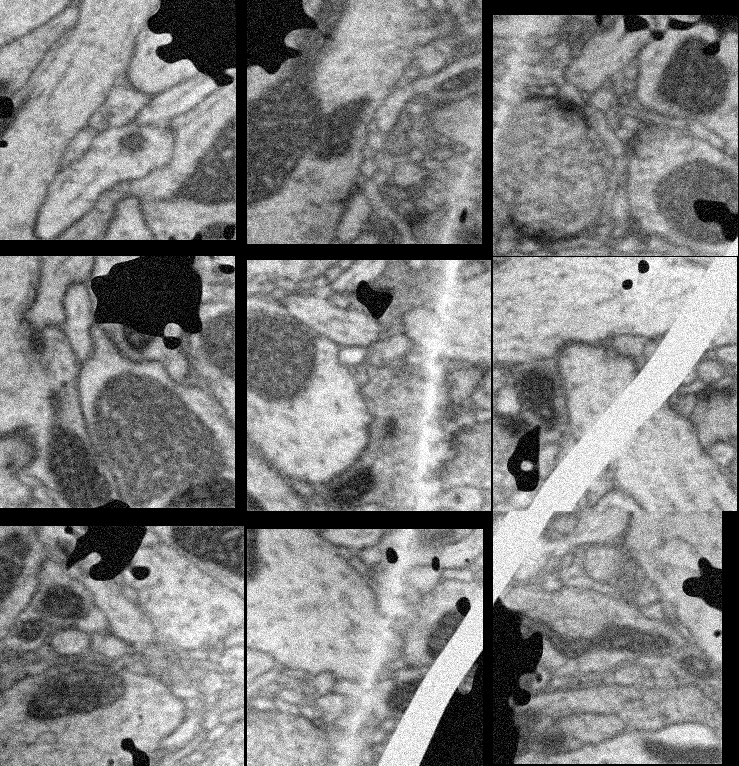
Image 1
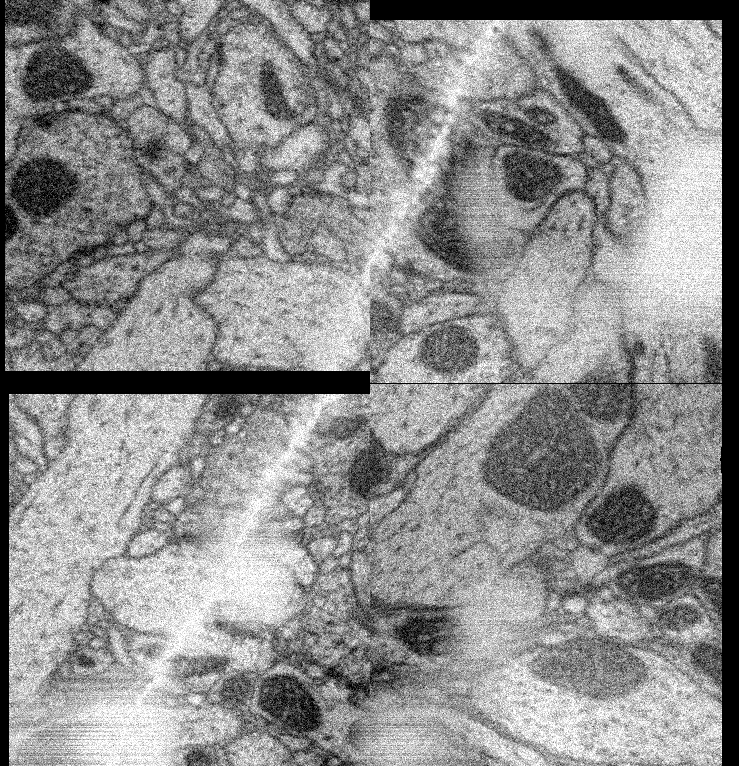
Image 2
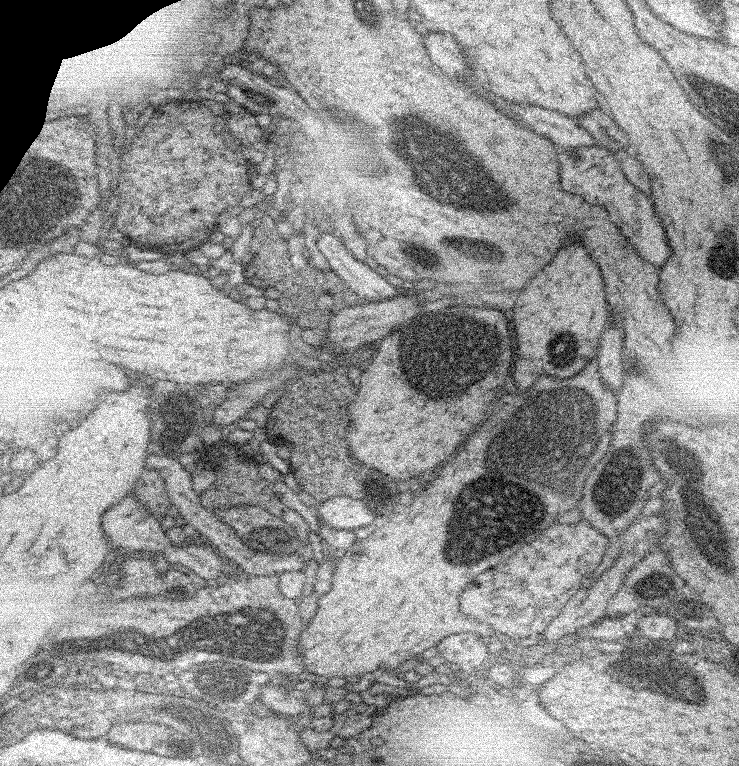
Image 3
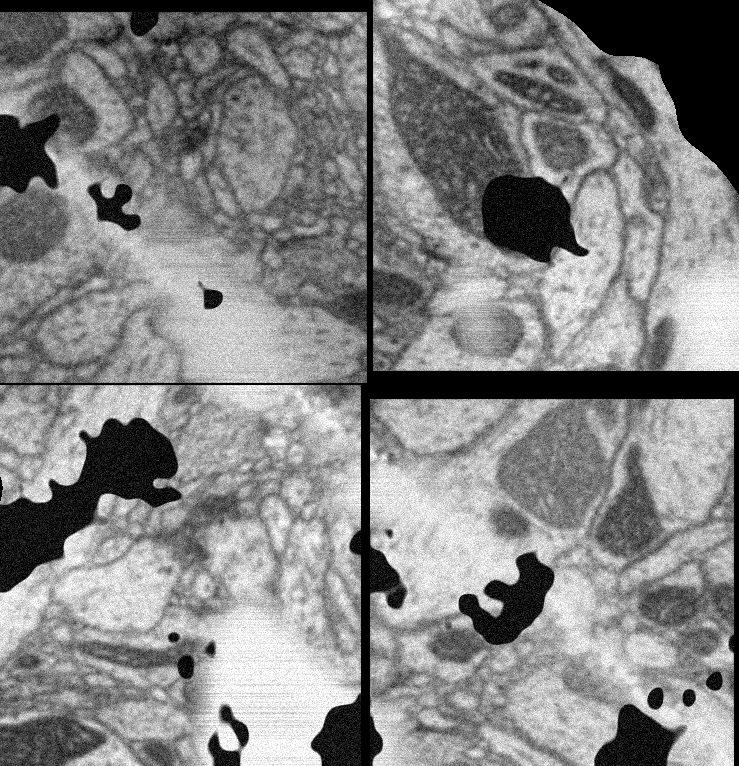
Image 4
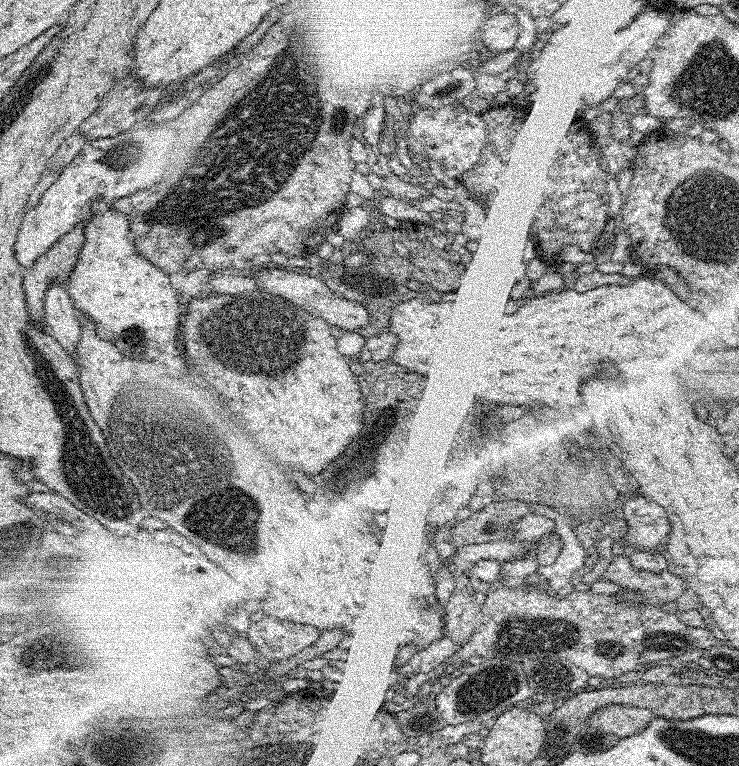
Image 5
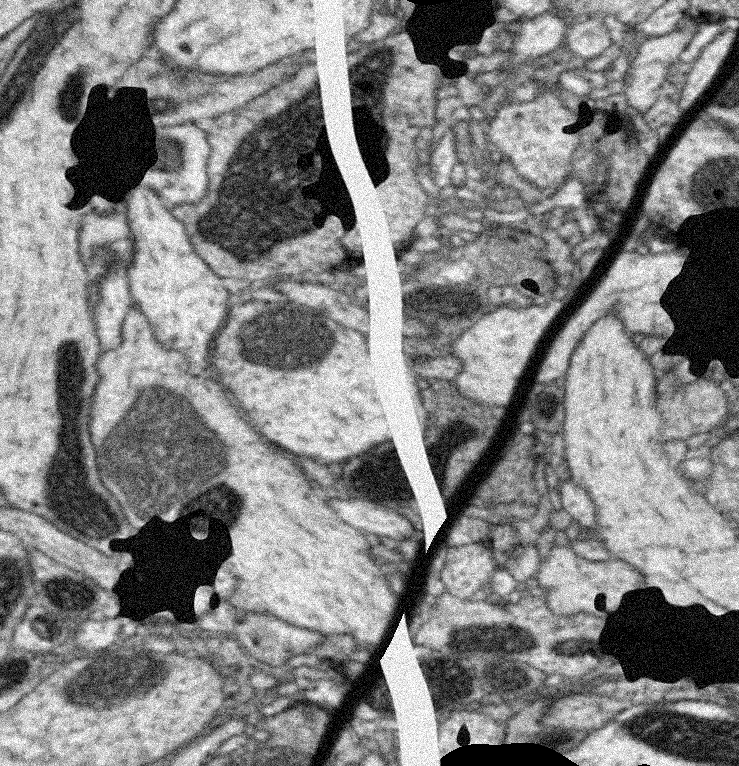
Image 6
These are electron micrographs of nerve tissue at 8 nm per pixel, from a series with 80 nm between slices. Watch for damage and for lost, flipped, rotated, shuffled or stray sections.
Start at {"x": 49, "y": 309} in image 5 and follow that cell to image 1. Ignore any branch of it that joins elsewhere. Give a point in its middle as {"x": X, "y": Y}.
{"x": 78, "y": 307}

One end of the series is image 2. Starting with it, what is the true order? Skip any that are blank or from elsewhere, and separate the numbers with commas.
2, 4, 6, 5, 1, 3

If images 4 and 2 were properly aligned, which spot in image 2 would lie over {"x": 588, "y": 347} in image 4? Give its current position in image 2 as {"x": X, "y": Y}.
{"x": 554, "y": 367}

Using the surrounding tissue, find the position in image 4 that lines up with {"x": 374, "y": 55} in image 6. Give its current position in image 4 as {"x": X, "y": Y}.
{"x": 387, "y": 27}

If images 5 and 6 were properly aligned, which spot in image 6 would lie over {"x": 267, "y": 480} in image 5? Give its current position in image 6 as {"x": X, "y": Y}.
{"x": 269, "y": 469}

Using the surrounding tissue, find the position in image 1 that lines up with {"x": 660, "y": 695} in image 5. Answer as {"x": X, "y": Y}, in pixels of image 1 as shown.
{"x": 624, "y": 698}

